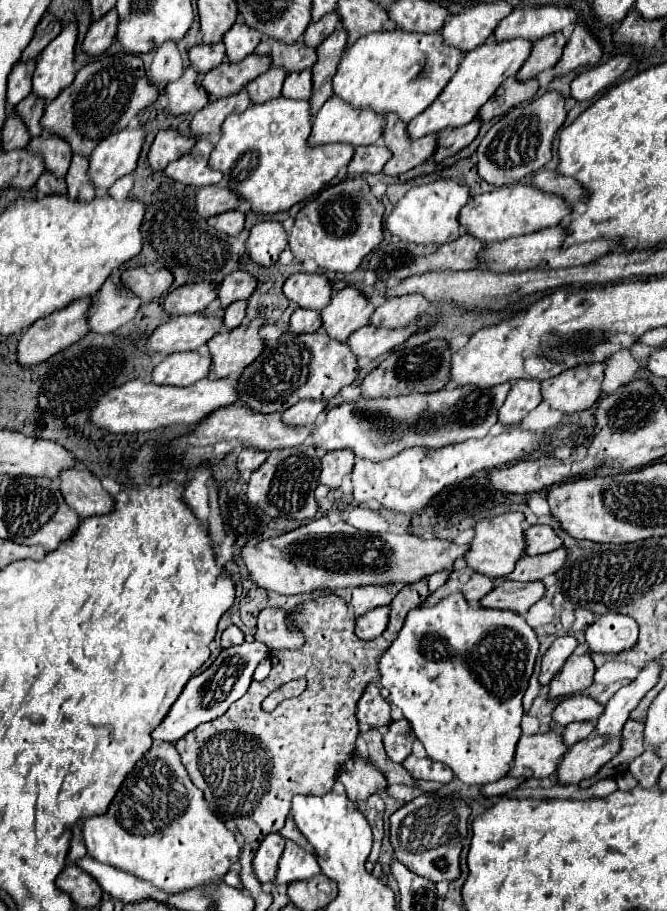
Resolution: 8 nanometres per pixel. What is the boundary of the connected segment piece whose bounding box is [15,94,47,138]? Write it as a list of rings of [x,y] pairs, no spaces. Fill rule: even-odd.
[[[29,94],[27,98],[23,98],[23,100],[15,106],[17,114],[23,118],[23,122],[27,124],[29,134],[31,134],[33,138],[43,132],[43,128],[41,128],[41,116],[43,116],[43,112],[45,112],[45,104],[47,104],[45,100],[37,100],[37,96]]]

